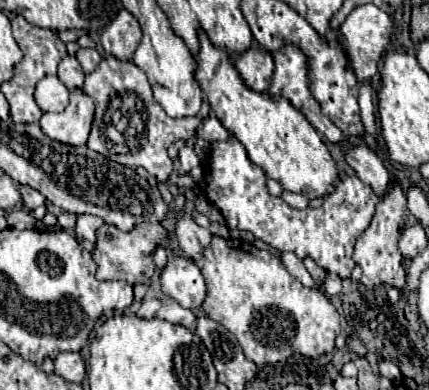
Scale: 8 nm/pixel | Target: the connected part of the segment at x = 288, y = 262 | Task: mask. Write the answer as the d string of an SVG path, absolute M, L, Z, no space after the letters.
M283 252L279 257L282 261L282 264L286 269L288 269L288 273L292 273L296 279L300 279L306 287L318 287L316 285L316 281L310 277L310 273L306 271L306 267L304 267L303 261L298 259L297 256L292 252Z

